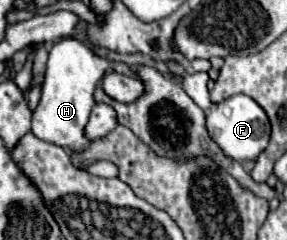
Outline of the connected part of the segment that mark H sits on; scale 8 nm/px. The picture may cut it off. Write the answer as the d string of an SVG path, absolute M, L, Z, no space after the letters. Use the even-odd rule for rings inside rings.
M62 37L54 41L48 53L46 73L42 83L42 97L32 117L32 133L42 141L60 145L64 149L72 149L72 151L88 149L92 145L92 139L86 137L84 129L90 117L90 109L96 103L94 89L102 81L106 71L134 75L130 73L130 69L126 69L126 63L110 61L96 55L94 49L90 49L86 43L82 43L76 37Z

